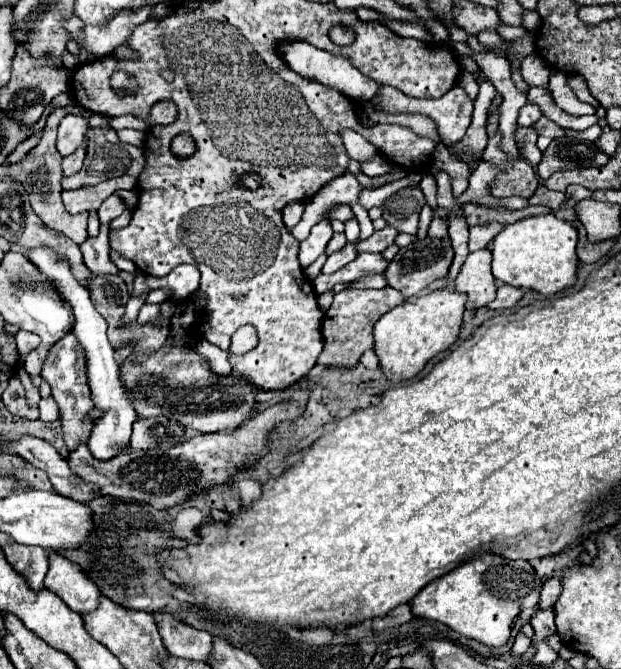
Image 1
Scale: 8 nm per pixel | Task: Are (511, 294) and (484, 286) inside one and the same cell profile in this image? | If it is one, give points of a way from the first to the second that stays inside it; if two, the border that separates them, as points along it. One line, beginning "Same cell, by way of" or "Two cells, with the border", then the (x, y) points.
Two cells, with the border (487, 306), (496, 297), (498, 283)

